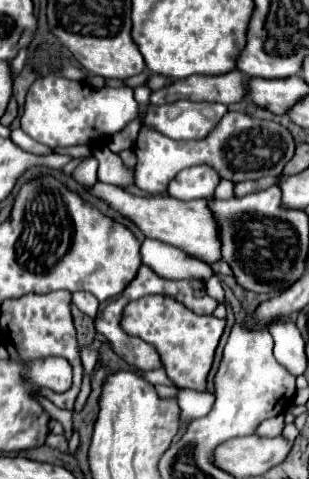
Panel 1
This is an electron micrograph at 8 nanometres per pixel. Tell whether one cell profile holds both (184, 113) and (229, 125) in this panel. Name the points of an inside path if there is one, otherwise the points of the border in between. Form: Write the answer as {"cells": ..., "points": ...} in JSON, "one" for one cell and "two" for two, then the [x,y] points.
{"cells":"two","points":[[143,127],[151,127],[153,131],[168,136],[172,140],[203,140],[210,132],[216,129],[220,120],[229,111]]}

